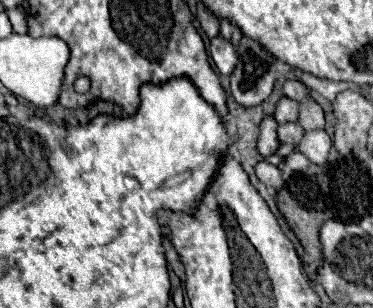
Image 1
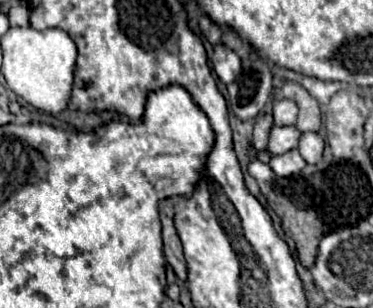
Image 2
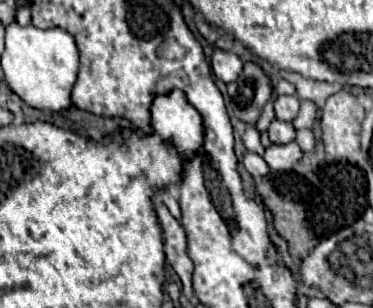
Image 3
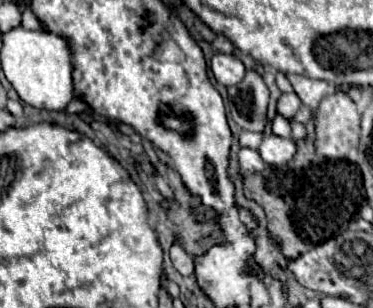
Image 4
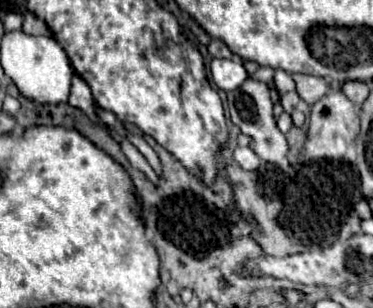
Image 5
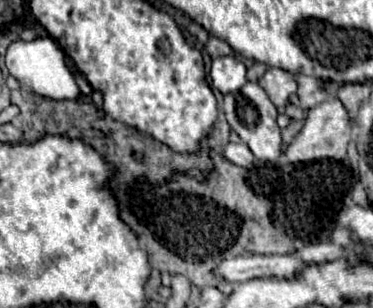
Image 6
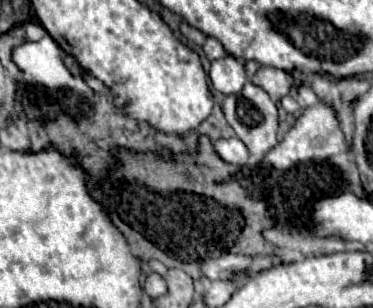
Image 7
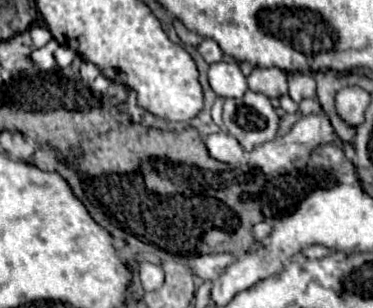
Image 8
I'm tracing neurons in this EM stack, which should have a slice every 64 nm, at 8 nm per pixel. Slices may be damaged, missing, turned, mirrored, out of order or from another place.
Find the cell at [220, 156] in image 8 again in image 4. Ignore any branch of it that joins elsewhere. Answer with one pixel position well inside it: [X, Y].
[250, 161]

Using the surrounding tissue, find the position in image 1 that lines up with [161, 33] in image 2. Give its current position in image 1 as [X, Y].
[158, 31]

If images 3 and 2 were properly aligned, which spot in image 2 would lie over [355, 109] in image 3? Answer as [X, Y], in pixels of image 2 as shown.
[355, 108]

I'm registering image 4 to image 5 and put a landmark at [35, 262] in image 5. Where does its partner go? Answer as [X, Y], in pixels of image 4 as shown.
[37, 261]

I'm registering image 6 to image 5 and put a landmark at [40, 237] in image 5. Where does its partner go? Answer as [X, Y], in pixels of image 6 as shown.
[44, 235]

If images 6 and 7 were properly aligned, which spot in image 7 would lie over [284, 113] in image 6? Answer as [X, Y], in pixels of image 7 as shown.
[283, 111]

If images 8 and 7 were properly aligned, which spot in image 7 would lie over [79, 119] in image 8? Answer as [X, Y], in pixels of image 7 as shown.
[84, 122]

